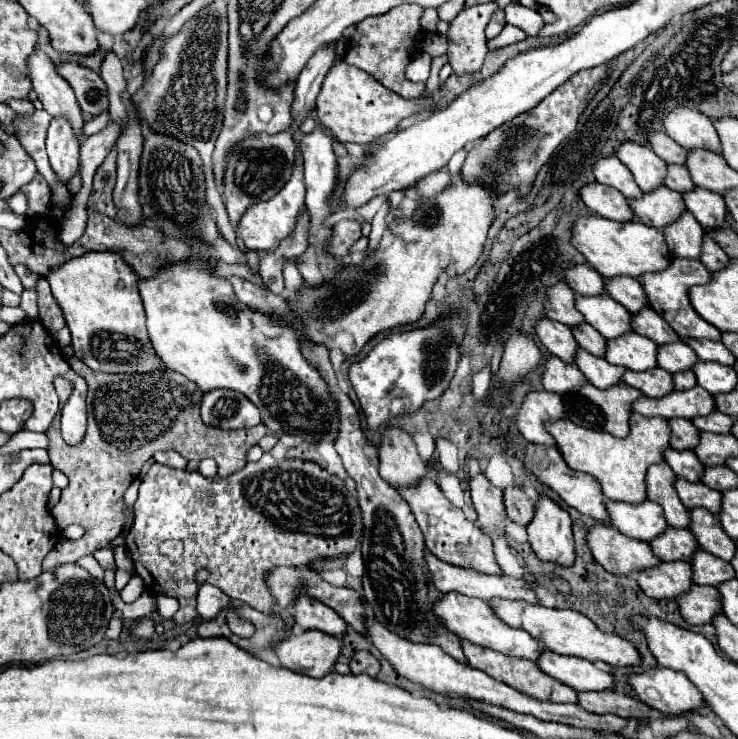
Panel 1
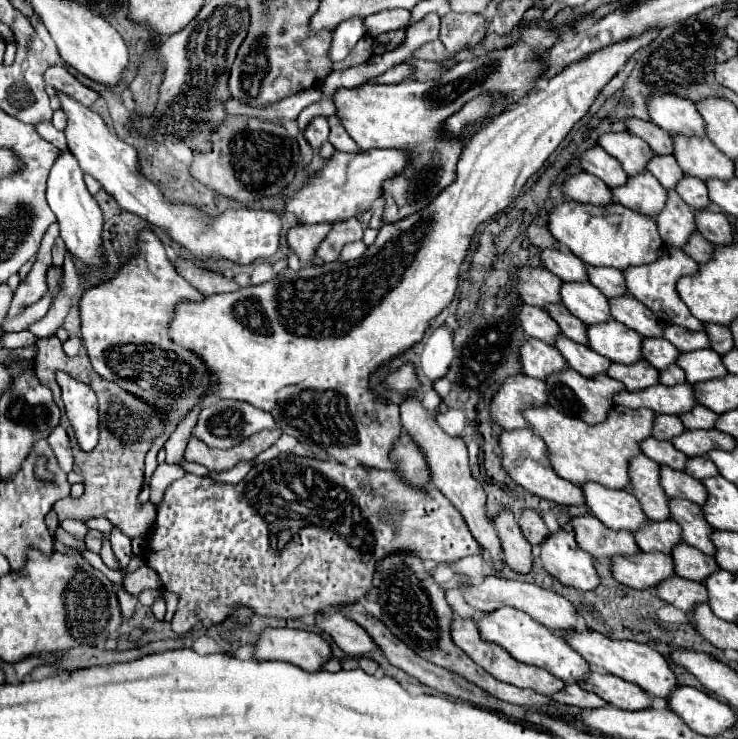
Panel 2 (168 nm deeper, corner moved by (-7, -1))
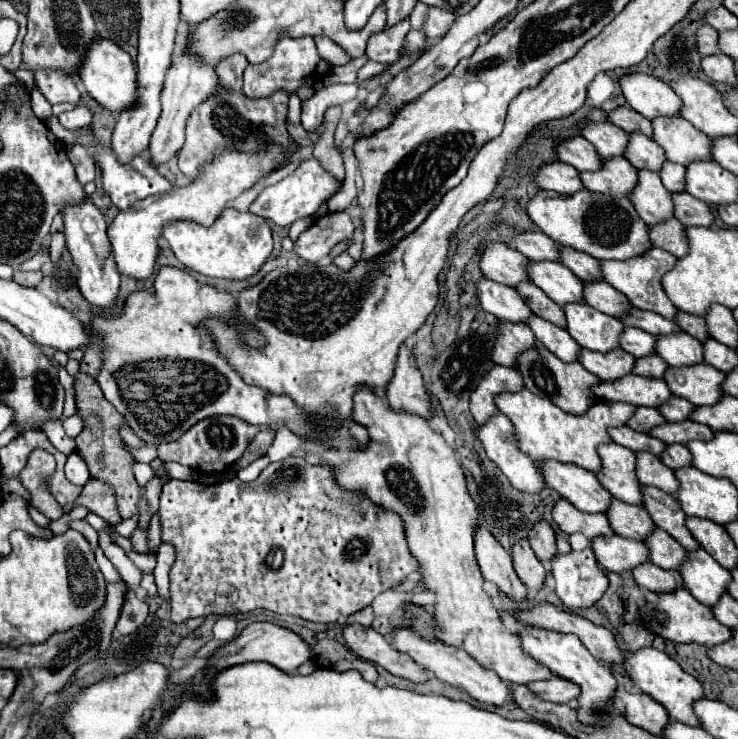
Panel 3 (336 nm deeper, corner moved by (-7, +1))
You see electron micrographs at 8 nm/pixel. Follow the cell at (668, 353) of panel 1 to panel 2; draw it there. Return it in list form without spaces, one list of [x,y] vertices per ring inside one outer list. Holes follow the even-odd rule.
[[[643,337],[643,341],[641,341],[641,357],[659,371],[665,369],[667,365],[675,363],[677,355],[679,355],[679,351],[673,349],[673,345],[669,345],[669,341],[665,341],[661,337]]]

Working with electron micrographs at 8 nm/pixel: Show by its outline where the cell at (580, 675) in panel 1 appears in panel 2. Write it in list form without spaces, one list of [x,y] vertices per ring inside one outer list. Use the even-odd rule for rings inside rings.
[[[591,673],[589,679],[581,685],[617,709],[641,711],[651,707],[651,697],[641,687],[635,687],[633,683],[627,683],[613,675]]]

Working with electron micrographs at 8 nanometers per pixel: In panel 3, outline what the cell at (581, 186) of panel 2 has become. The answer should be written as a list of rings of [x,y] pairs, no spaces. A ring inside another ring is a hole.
[[[561,161],[551,163],[551,165],[543,165],[535,173],[535,183],[541,189],[551,189],[561,195],[573,195],[583,189],[579,171],[575,167],[569,167],[567,163],[561,163]]]

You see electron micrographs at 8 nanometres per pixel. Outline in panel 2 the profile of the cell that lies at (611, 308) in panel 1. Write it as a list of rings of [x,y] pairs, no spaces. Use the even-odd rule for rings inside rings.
[[[563,281],[561,289],[561,303],[569,309],[569,313],[573,313],[575,317],[579,317],[583,323],[593,323],[593,321],[609,321],[609,305],[607,305],[607,297],[595,289],[589,281],[581,281],[581,283],[569,283]]]

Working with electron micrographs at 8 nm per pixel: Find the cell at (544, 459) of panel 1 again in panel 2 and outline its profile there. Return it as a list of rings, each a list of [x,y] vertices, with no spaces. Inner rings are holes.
[[[531,429],[501,431],[499,433],[499,445],[503,449],[501,465],[503,465],[505,473],[511,477],[511,481],[515,481],[525,491],[529,491],[529,493],[533,493],[541,499],[555,501],[555,503],[561,503],[561,505],[581,505],[581,489],[577,489],[575,483],[557,477],[553,473],[553,469],[549,469],[549,461],[545,461],[545,455],[543,455],[545,443],[541,441],[541,437],[531,433]]]

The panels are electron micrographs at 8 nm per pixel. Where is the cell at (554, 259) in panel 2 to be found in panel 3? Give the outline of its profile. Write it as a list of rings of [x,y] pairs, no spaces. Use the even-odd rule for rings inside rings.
[[[527,231],[513,239],[513,247],[531,261],[559,261],[561,247],[541,231]]]

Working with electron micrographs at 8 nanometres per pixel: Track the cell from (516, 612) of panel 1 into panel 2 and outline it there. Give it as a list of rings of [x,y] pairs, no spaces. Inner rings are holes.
[[[587,629],[583,633],[567,633],[565,639],[573,645],[573,649],[585,657],[585,661],[593,667],[603,667],[607,673],[615,675],[615,677],[621,677],[629,683],[635,683],[639,685],[643,691],[647,691],[649,695],[653,697],[659,697],[659,699],[669,699],[669,695],[677,689],[677,677],[675,673],[671,671],[669,663],[665,661],[665,657],[651,649],[649,645],[641,645],[641,643],[635,643],[635,641],[611,641],[607,639],[605,635],[593,631],[593,629]]]

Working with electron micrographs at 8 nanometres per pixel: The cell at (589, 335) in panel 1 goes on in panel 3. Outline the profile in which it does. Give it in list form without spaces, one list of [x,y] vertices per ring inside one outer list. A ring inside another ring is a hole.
[[[521,283],[517,287],[517,293],[525,299],[525,303],[531,307],[531,311],[535,315],[539,315],[545,321],[555,323],[557,327],[565,329],[565,311],[545,295],[545,291],[541,291],[537,285],[533,283]]]

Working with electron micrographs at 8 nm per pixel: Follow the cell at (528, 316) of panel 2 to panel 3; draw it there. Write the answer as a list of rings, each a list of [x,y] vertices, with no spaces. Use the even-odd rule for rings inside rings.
[[[481,279],[477,283],[477,291],[479,291],[481,307],[487,313],[493,313],[501,321],[525,323],[525,319],[529,319],[531,315],[529,305],[521,299],[521,295],[517,295],[515,289],[509,289],[489,279]]]

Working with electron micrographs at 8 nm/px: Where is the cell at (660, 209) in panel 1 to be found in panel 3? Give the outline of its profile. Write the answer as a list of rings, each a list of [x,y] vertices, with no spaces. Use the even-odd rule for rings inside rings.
[[[625,157],[607,159],[605,167],[597,173],[581,173],[583,185],[593,193],[603,195],[629,195],[637,187],[639,169],[635,169]]]

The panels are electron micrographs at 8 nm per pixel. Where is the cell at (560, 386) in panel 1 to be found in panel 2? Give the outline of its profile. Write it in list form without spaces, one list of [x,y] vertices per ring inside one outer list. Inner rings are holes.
[[[527,339],[519,347],[519,363],[525,375],[535,379],[545,379],[553,371],[565,369],[565,359],[557,349],[539,339]]]

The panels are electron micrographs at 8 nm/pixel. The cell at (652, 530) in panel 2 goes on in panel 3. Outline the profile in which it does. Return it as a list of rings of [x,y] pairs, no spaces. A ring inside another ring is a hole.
[[[619,499],[613,501],[611,509],[607,511],[607,517],[617,535],[635,539],[635,541],[645,541],[651,535],[651,531],[657,529],[653,519],[649,519],[649,515],[645,515],[643,507],[627,505]]]

